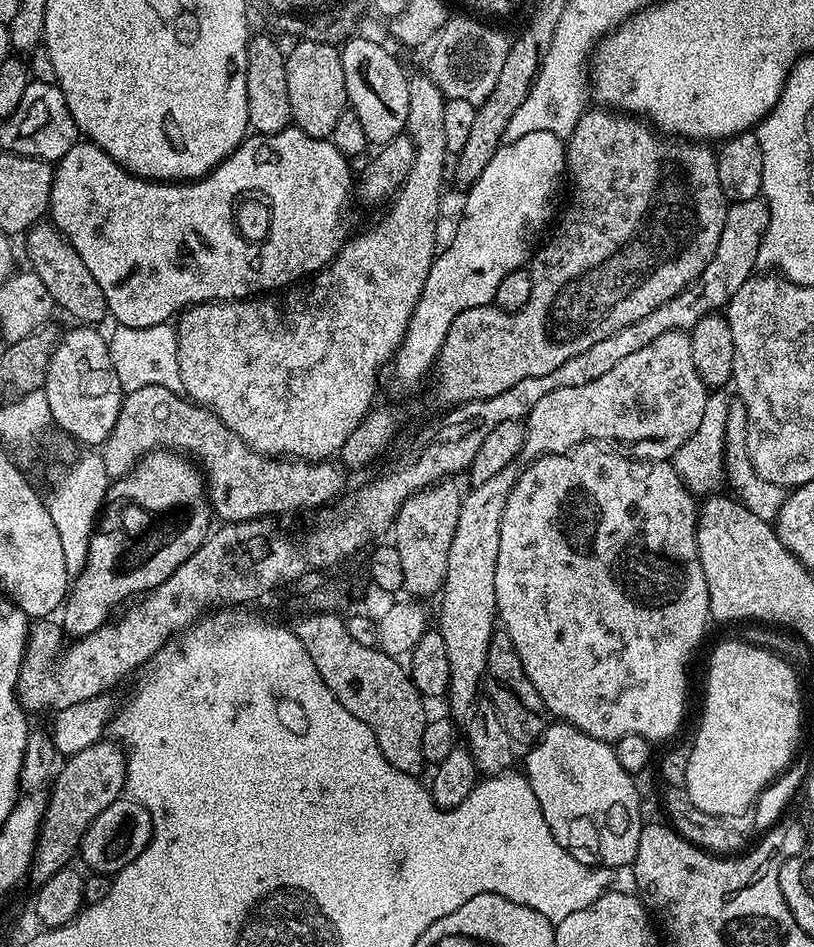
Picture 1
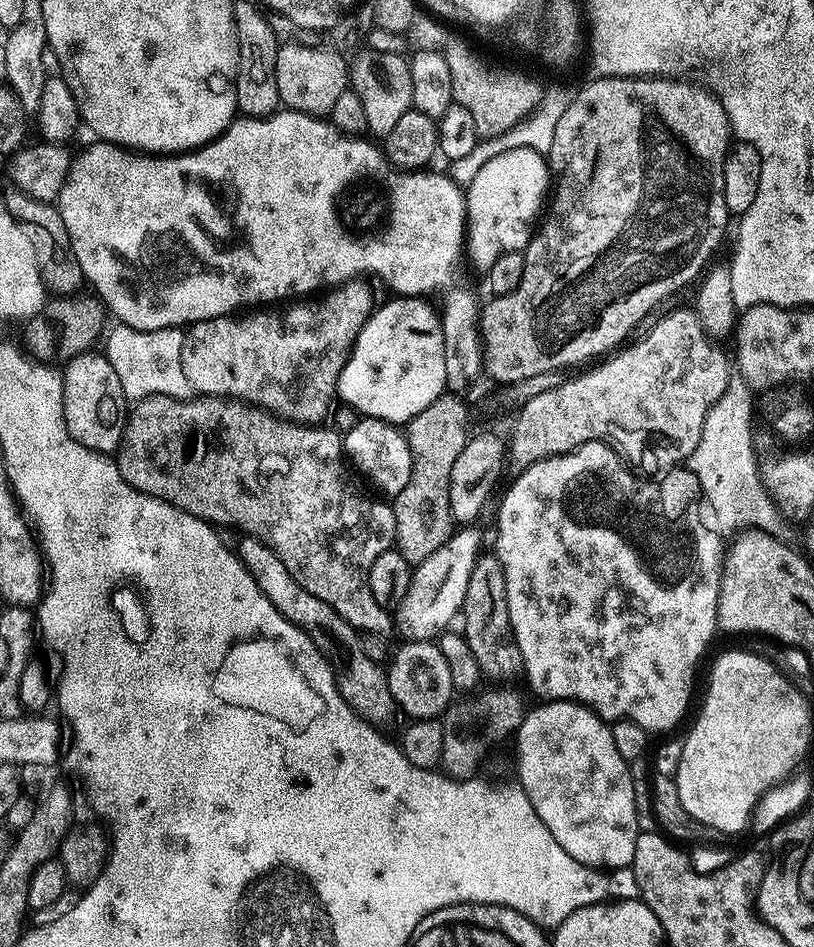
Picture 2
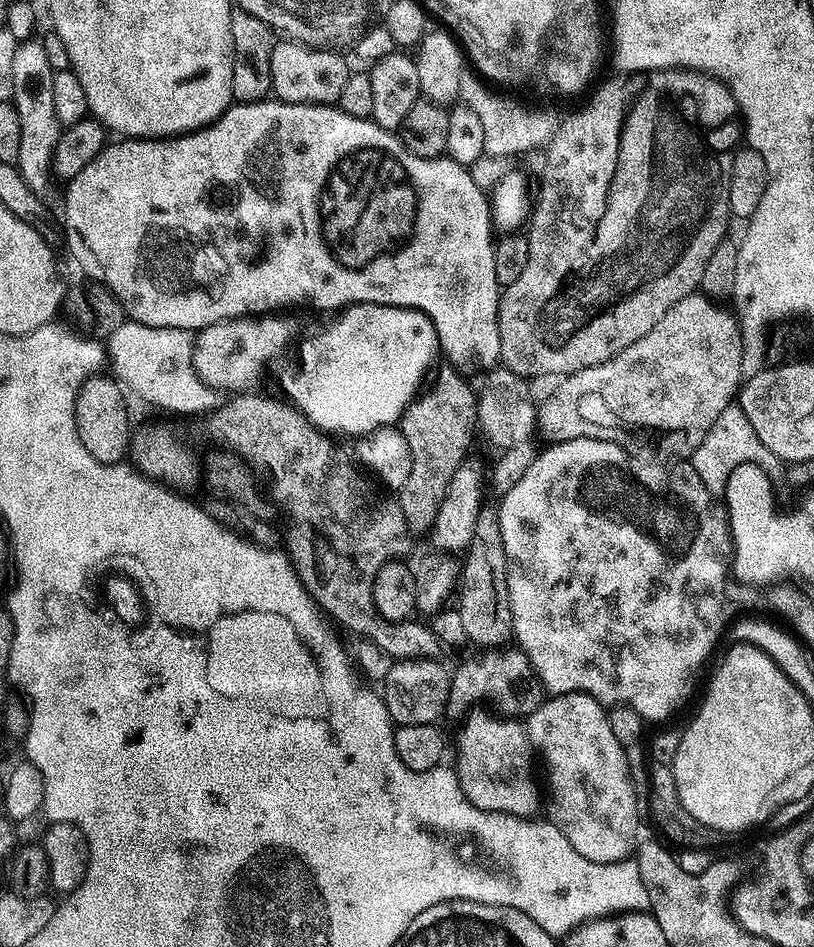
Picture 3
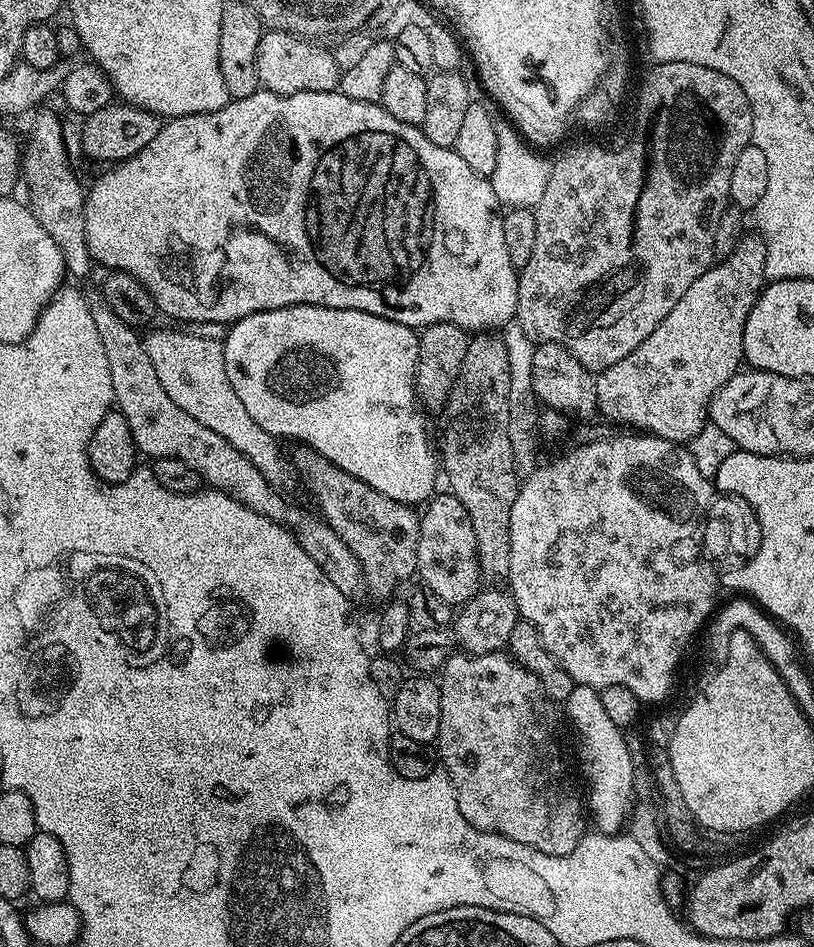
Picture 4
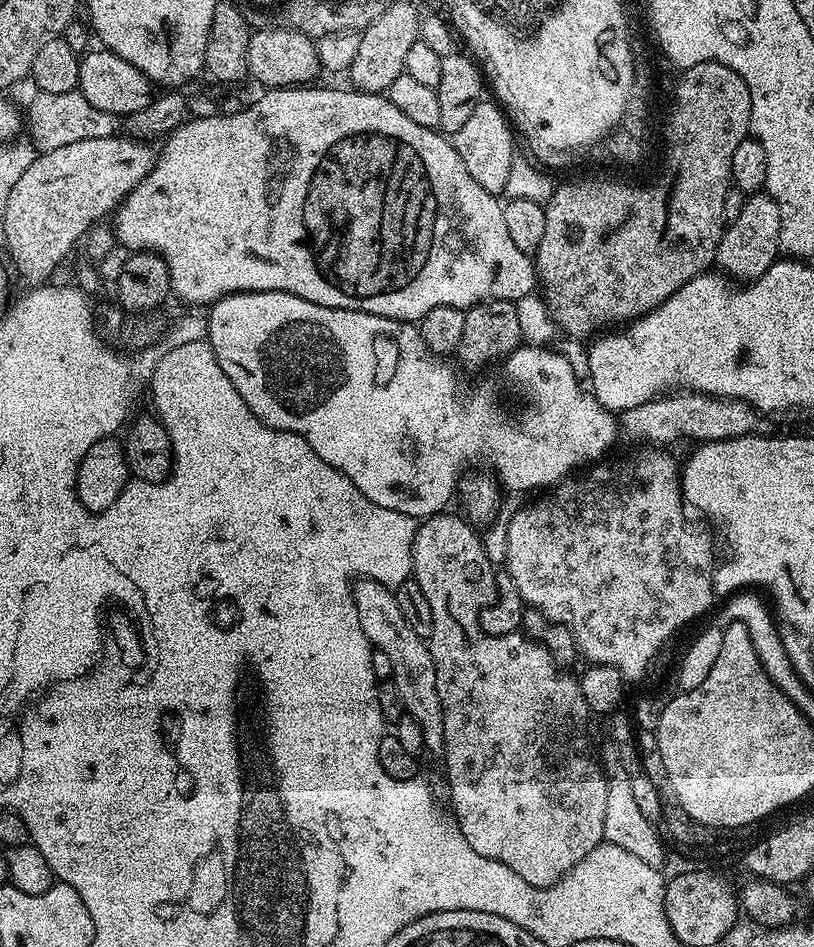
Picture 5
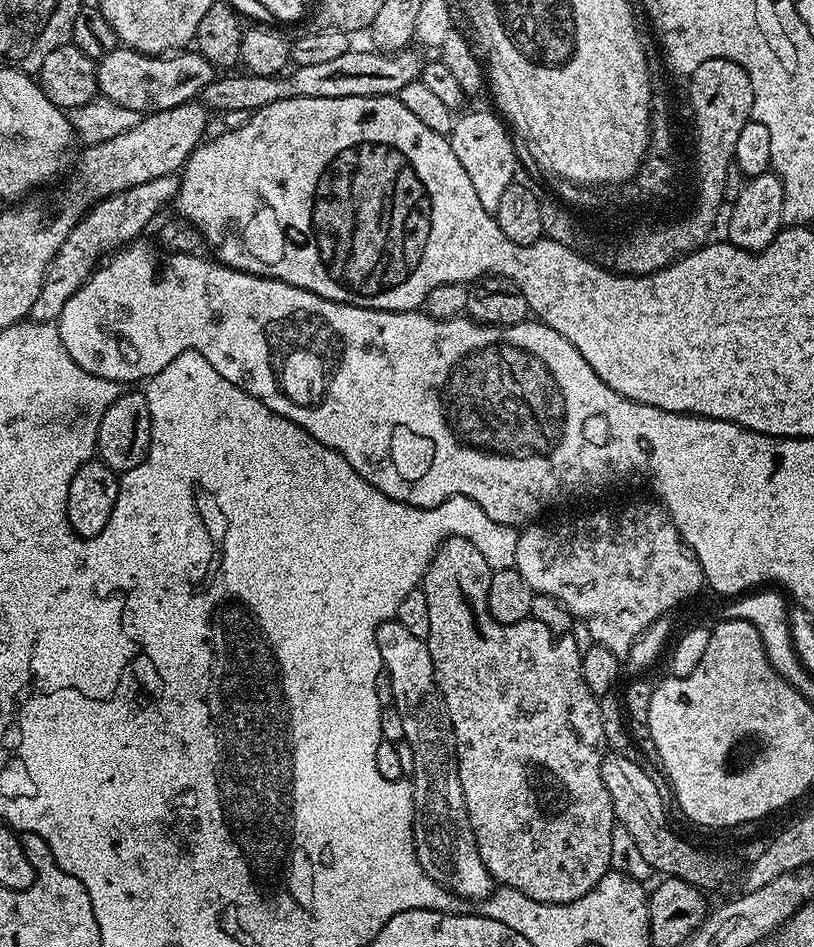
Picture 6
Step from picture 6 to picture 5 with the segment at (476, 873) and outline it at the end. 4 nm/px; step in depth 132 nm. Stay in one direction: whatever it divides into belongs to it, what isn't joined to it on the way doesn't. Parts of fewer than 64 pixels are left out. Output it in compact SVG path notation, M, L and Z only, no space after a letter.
M357 579L352 585L352 596L356 600L358 622L366 634L368 643L373 649L381 651L393 662L393 674L390 683L396 687L403 711L422 726L425 749L433 752L436 758L444 754L444 719L442 718L442 702L438 698L438 684L432 655L427 643L406 626L406 618L402 618L402 610L398 610L396 593L386 584L377 580Z

